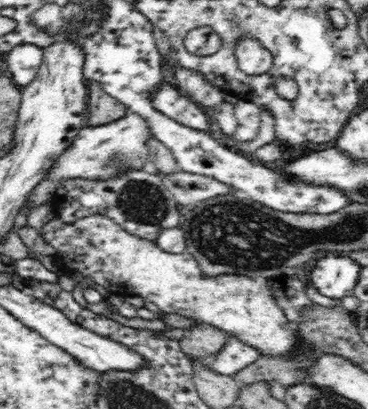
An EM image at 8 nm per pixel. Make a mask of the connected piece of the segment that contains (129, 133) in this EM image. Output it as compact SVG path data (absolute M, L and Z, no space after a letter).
M125 114L123 118L115 119L115 122L103 124L103 126L86 127L79 130L71 146L57 157L47 175L30 192L29 202L34 207L42 205L54 199L57 185L68 178L85 178L109 180L128 170L139 170L149 161L149 151L146 141L151 140L151 128L138 114Z

